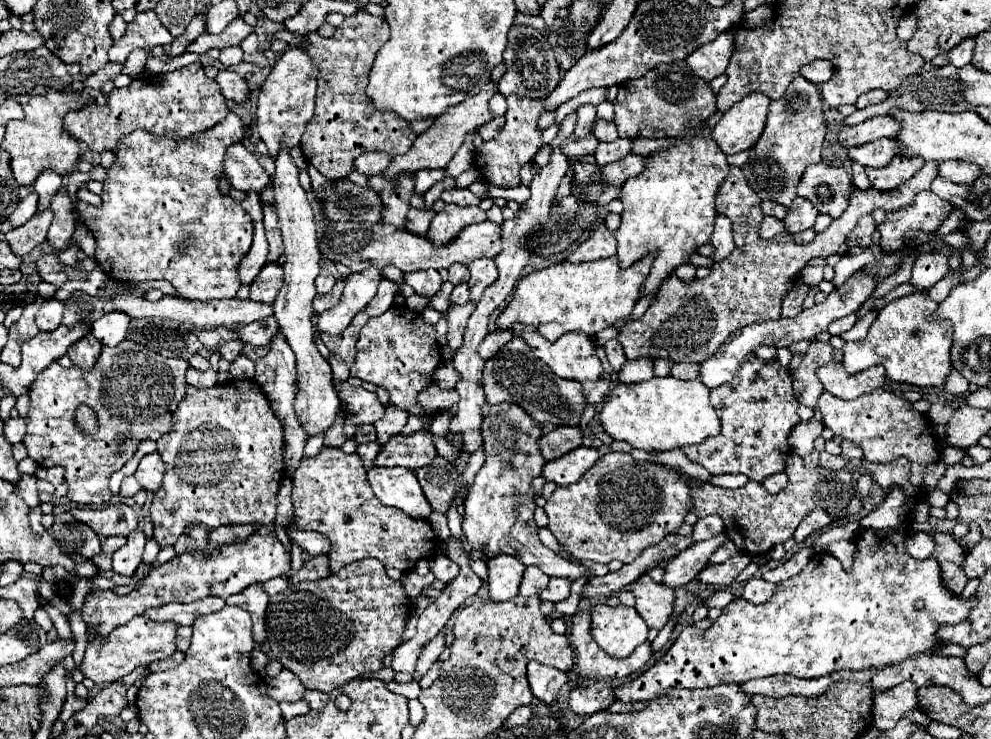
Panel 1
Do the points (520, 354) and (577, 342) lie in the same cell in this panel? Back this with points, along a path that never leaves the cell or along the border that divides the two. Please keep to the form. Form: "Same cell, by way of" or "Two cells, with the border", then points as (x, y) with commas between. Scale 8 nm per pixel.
Two cells, with the border (513, 336), (522, 339), (526, 345), (529, 345), (532, 353), (538, 359), (547, 363), (548, 367), (558, 377), (572, 378), (580, 382)

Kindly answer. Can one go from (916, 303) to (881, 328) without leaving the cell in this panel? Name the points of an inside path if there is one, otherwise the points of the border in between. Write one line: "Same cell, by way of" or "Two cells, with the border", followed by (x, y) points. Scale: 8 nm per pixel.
Same cell, by way of (887, 315)

